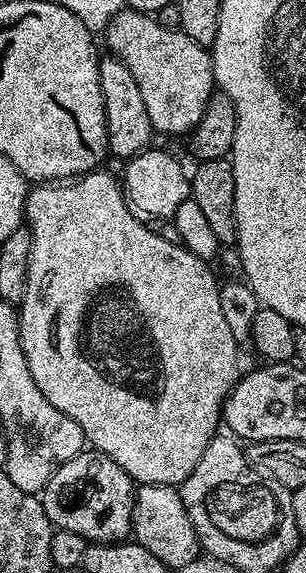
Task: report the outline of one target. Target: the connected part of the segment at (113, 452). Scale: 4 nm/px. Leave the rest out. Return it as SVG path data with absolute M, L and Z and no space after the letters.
M107 169L88 171L70 181L47 181L32 186L27 193L25 219L31 232L31 252L25 293L17 305L17 314L21 349L29 365L29 373L33 373L33 381L37 381L37 389L41 389L45 401L49 401L53 409L61 409L65 417L73 417L73 421L81 425L84 440L94 450L121 465L121 469L125 469L127 476L136 484L152 483L166 487L181 485L189 473L197 469L197 461L201 461L205 445L209 445L211 438L220 430L223 402L241 378L241 348L233 341L233 333L229 333L229 324L221 314L221 283L215 280L211 272L212 264L189 253L189 249L185 249L174 238L166 239L150 231L147 228L150 226L127 208L120 180L116 176L114 179Z

